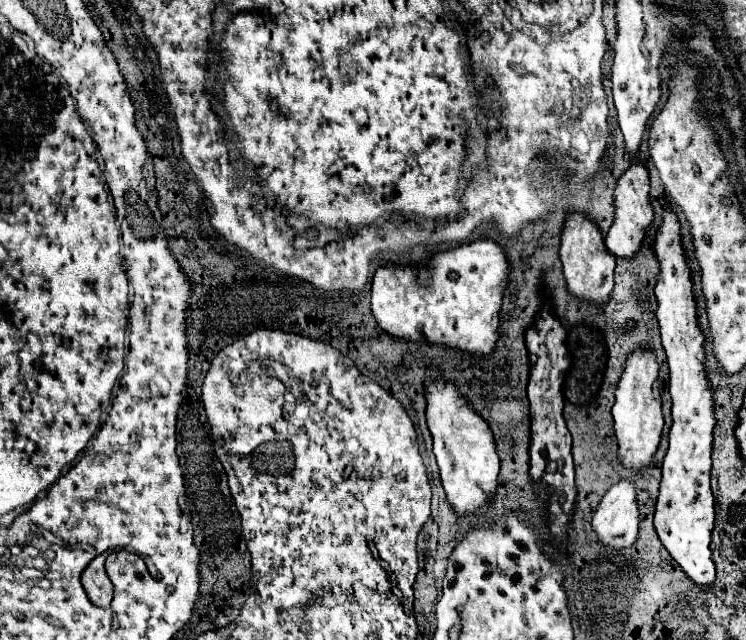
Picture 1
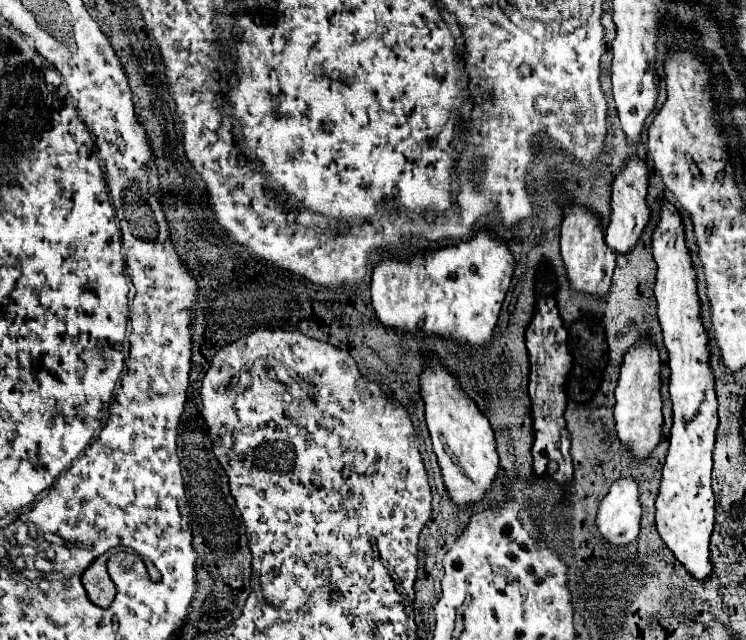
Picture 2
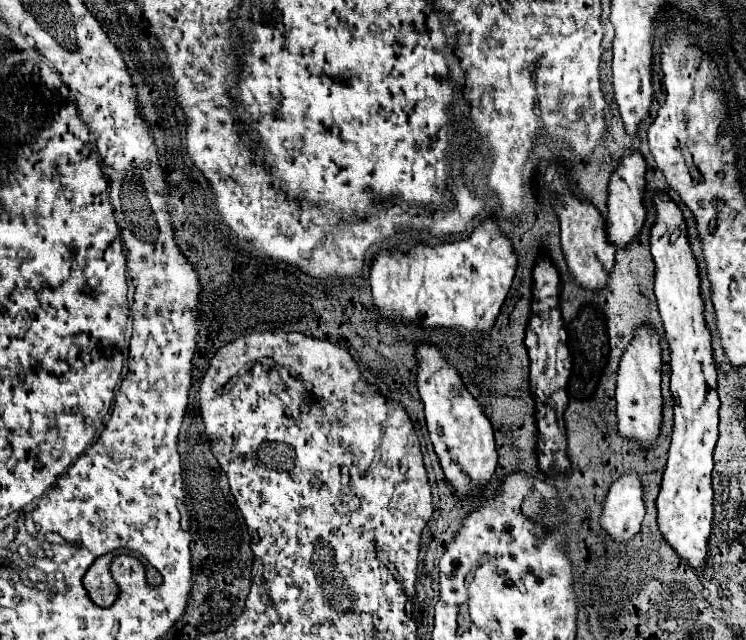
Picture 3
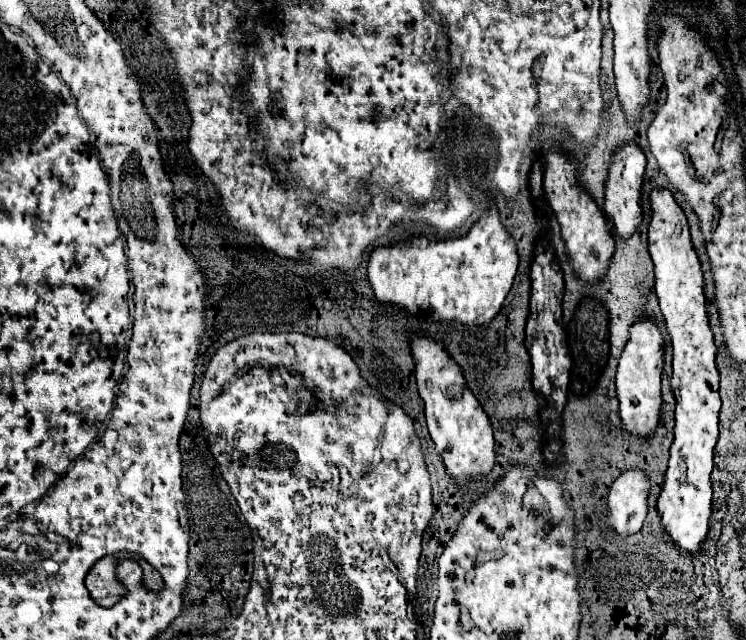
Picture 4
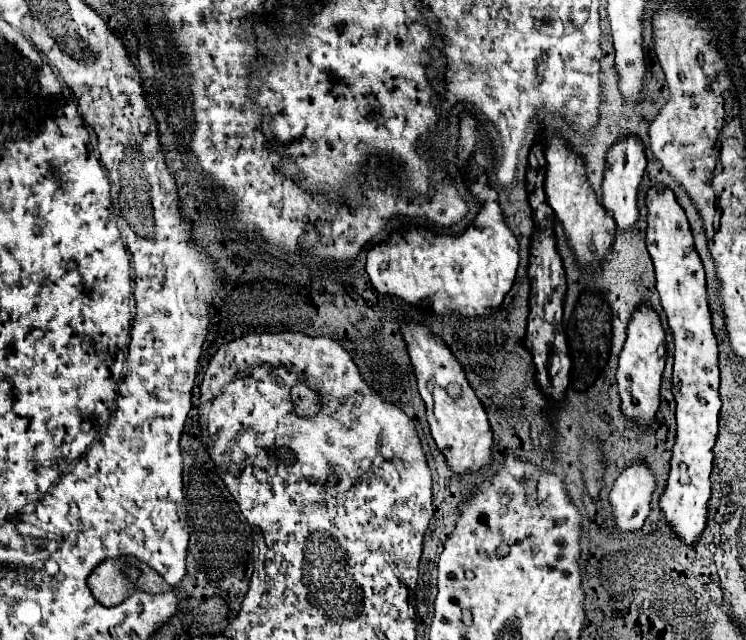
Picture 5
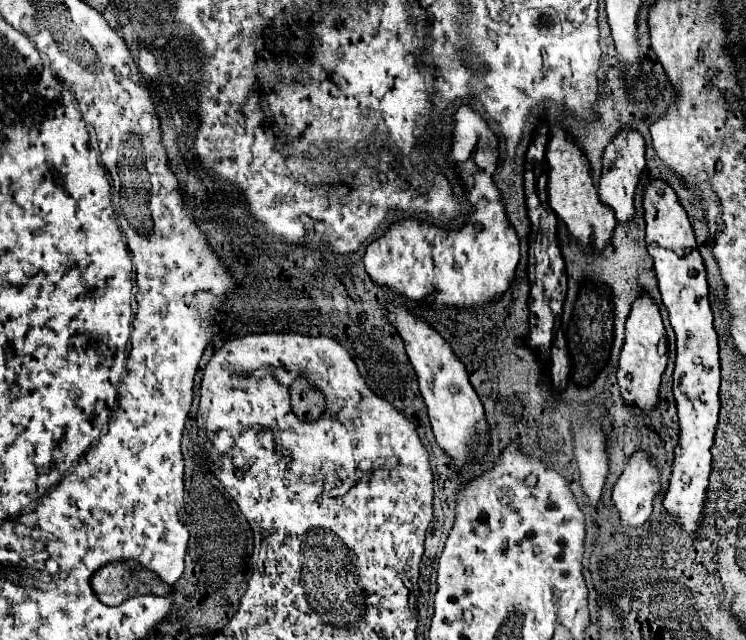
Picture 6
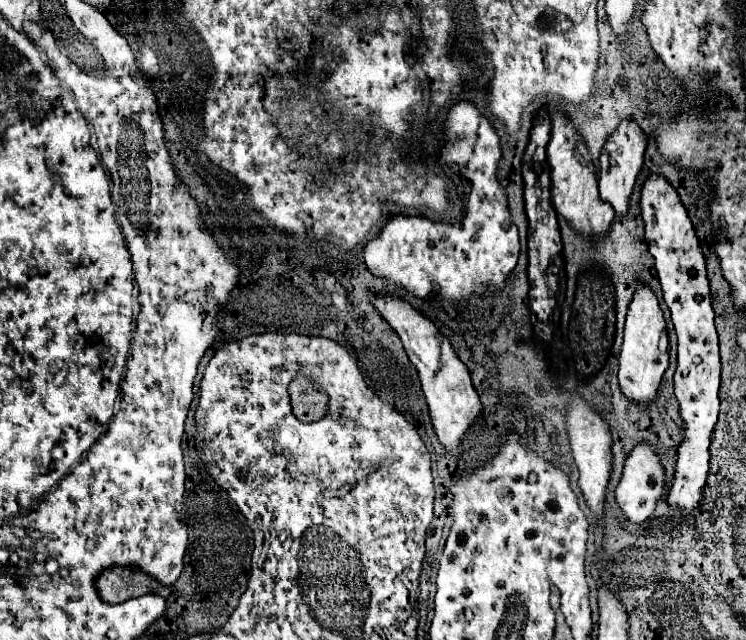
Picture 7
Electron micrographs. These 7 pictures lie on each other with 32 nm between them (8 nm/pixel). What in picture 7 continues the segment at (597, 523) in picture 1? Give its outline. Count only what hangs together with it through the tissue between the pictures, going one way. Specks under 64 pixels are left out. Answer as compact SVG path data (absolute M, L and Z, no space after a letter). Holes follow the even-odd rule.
M638 444L624 466L624 474L616 486L616 502L620 506L620 510L624 512L624 518L632 524L642 524L644 520L648 520L654 512L656 500L662 496L664 492L664 470L660 466L660 460L656 456L656 452L652 450L652 446L648 444Z

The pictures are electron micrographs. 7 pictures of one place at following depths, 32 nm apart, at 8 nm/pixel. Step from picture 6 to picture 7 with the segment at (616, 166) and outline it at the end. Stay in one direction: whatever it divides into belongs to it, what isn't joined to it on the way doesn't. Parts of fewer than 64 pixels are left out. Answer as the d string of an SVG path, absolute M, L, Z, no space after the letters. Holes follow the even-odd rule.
M620 124L620 128L616 128L616 132L606 140L604 152L600 154L600 174L598 174L600 198L608 202L618 216L626 216L630 210L630 196L638 172L644 166L644 150L646 150L646 136L644 132L640 132L638 124Z

